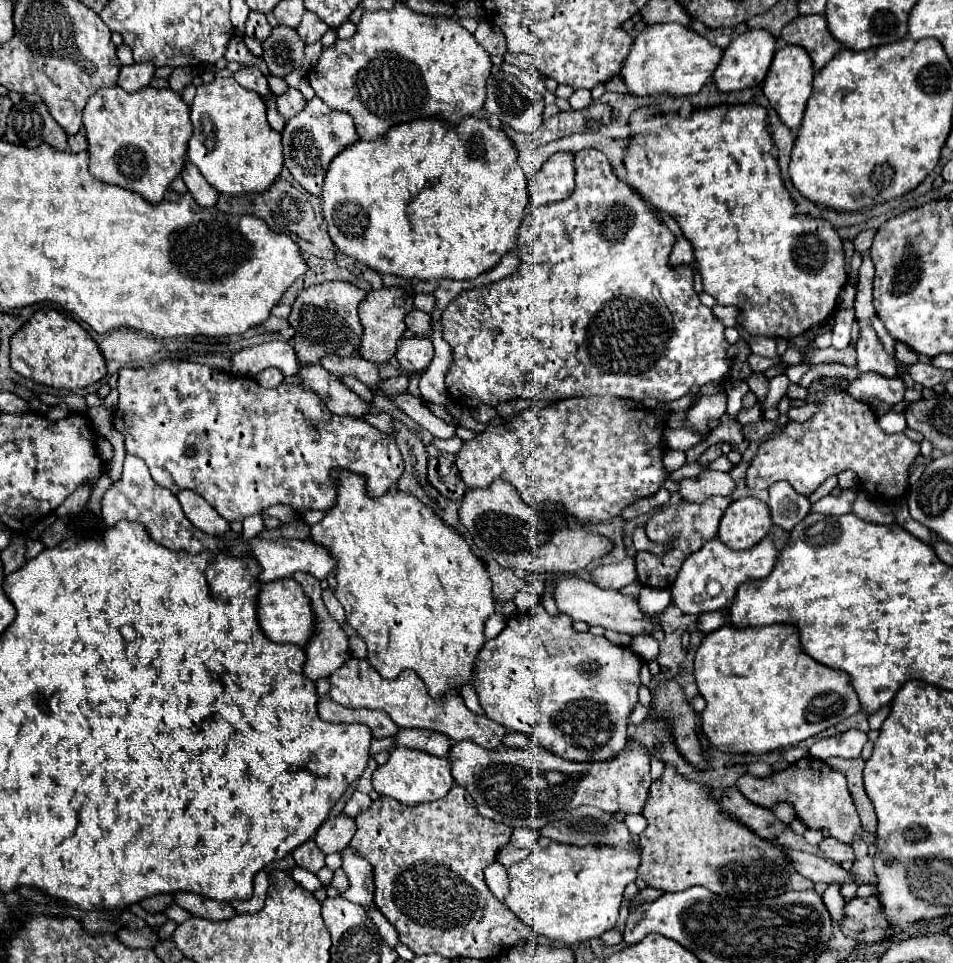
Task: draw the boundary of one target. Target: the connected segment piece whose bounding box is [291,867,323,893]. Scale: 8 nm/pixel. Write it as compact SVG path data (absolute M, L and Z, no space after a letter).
M295 867L295 869L291 871L291 877L293 877L303 889L307 889L307 891L311 891L311 893L315 893L317 889L323 887L323 883L319 881L319 877L317 877L315 873L309 873L307 869L301 869L301 867Z

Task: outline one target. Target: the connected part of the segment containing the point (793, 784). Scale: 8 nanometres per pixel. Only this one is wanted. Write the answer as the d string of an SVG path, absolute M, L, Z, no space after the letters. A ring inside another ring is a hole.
M805 757L801 761L795 761L789 765L789 769L771 773L767 777L753 777L743 775L735 785L751 803L763 805L771 809L779 801L787 801L795 807L797 817L803 819L803 823L811 829L827 829L831 837L839 839L841 843L853 845L857 839L861 839L867 845L877 843L875 833L867 833L859 821L857 809L851 801L851 795L847 791L847 781L843 773L837 773L833 767L829 767L823 761L817 761L813 757Z

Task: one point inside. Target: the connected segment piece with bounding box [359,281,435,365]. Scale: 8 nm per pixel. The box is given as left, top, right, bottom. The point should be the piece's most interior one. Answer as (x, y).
(383, 312)

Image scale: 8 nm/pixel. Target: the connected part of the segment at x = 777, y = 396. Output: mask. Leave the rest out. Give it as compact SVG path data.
M775 375L775 377L771 377L769 379L769 395L767 395L763 407L767 409L767 407L777 405L787 395L787 387L789 387L787 375Z

